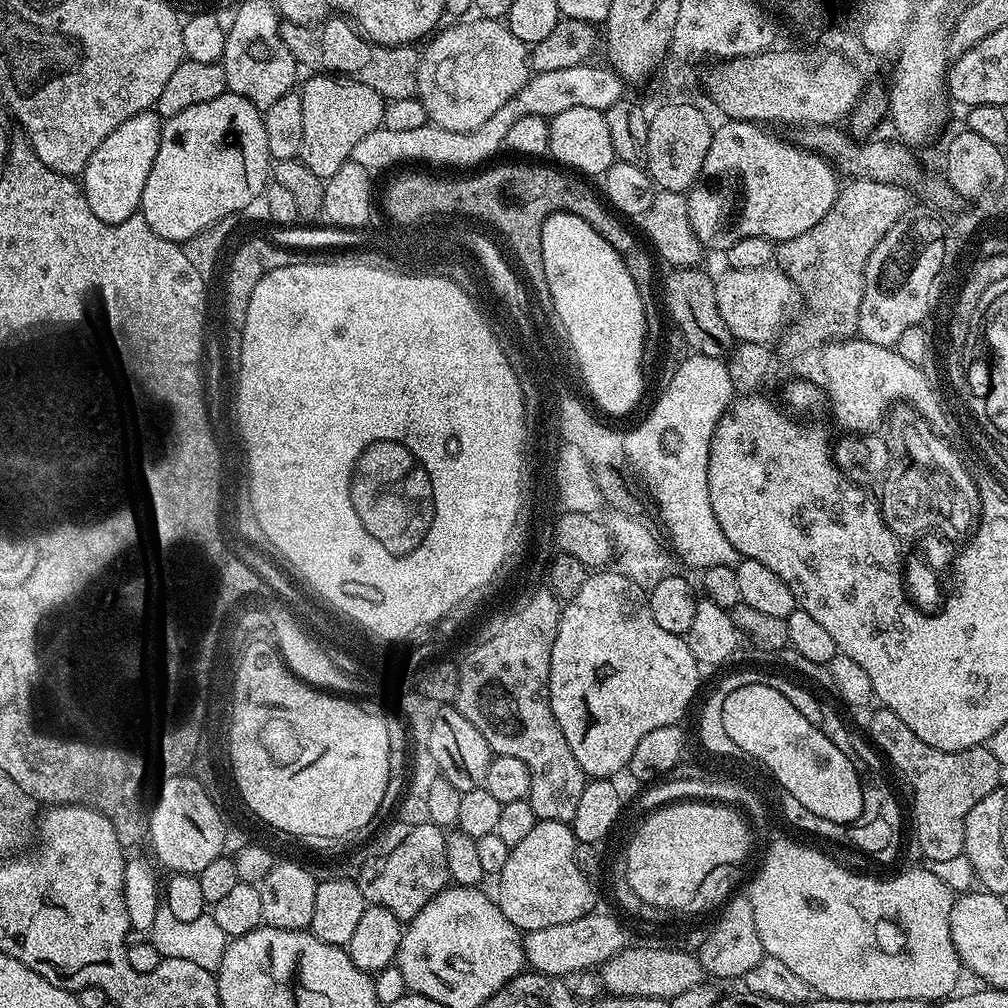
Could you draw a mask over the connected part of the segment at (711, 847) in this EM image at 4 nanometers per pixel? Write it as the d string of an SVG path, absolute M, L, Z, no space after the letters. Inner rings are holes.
M673 802L661 807L657 811L653 811L651 814L645 815L643 818L645 818L644 825L633 834L632 841L628 844L628 857L625 858L624 865L622 865L623 871L627 873L630 886L634 888L634 892L638 894L639 898L642 898L643 902L657 905L660 902L683 902L683 900L688 900L688 895L696 889L698 878L704 877L704 871L712 868L712 863L736 860L736 856L740 852L744 852L744 828L742 827L742 821L736 818L731 807L725 806L723 803Z

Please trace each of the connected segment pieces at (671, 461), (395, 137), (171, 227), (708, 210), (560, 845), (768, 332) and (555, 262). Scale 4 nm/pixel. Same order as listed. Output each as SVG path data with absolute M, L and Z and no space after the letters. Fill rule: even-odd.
M689 354L682 366L675 371L670 384L664 386L660 394L652 408L653 416L646 417L628 437L623 437L623 455L628 455L629 462L640 471L641 478L648 483L648 488L652 491L652 496L660 507L660 516L668 527L668 536L672 539L671 551L676 556L680 555L690 567L696 568L695 570L710 566L735 568L742 557L738 550L734 550L734 546L730 546L730 538L722 534L722 526L718 526L714 506L710 506L708 485L708 463L714 430L734 399L728 365L718 356Z
M585 62L578 66L566 66L562 70L546 70L537 72L518 90L494 118L482 122L478 130L469 132L455 132L445 128L437 128L429 122L418 126L418 130L390 130L386 127L375 128L362 138L352 151L352 160L358 162L369 174L384 172L395 164L404 164L407 160L421 160L424 164L437 164L440 168L468 168L475 169L483 165L496 151L504 148L506 130L518 122L518 118L527 116L542 116L551 118L562 114L562 110L571 110L574 106L590 106L590 110L604 112L614 102L625 99L625 81L612 71L611 67L595 68L592 62ZM475 164L480 164L476 165Z
M226 91L214 98L214 102L190 106L190 110L182 110L182 114L174 114L163 121L158 158L154 158L154 166L150 166L150 178L146 178L139 211L162 238L184 241L227 216L243 213L247 204L255 200L257 203L269 180L270 157L261 109L246 102L246 98Z
M725 119L723 123L712 133L710 150L700 171L700 181L686 193L690 226L694 226L694 234L705 250L712 251L713 248L724 254L730 246L734 246L734 242L742 242L742 238L761 236L773 242L798 238L798 234L806 234L810 226L818 226L818 222L830 214L830 206L834 206L839 198L842 184L836 181L837 169L827 159L796 142L787 144L763 132L760 129L763 127L751 120Z
M537 820L534 830L530 830L528 837L523 842L518 842L518 846L510 848L510 858L506 858L506 867L501 870L498 877L498 903L502 914L506 914L508 921L515 928L519 928L521 933L542 930L546 926L558 926L558 922L574 922L597 907L596 896L592 893L593 881L575 862L574 852L577 843L576 835L572 833L569 825L553 820Z
M776 266L762 270L728 270L725 273L716 280L716 297L718 310L733 337L740 342L771 345L772 339L776 335L777 339L782 329L797 319L796 307L802 304L800 293L785 272Z
M556 212L546 218L542 226L542 266L552 299L551 311L568 324L570 338L576 340L578 362L584 364L584 377L592 383L591 403L612 416L626 415L639 402L646 387L643 366L646 301L637 293L626 262L622 262L618 250L614 250L602 234L595 232L586 218L578 218L578 214L569 212Z

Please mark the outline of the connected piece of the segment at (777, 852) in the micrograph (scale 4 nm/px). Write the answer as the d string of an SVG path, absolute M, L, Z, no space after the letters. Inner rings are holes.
M778 843L768 858L764 873L755 873L751 877L752 889L746 892L750 906L754 906L754 926L758 926L758 938L762 938L762 946L767 955L778 958L785 966L790 966L802 982L806 982L809 989L817 997L829 1000L830 998L846 998L846 1002L878 1002L890 998L914 998L925 1002L939 1002L951 997L957 991L956 983L960 980L962 965L960 956L950 936L950 910L954 893L948 889L946 882L934 878L934 874L927 867L920 866L913 872L904 872L901 876L892 876L889 880L875 880L872 876L859 876L840 864L835 864L830 855L823 851L807 852L804 848L793 847L792 844Z

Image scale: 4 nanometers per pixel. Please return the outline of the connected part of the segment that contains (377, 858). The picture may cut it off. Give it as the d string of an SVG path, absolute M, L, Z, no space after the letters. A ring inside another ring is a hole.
M393 823L394 826L380 840L380 845L368 856L368 861L361 863L360 877L355 881L362 890L362 898L365 905L374 907L386 907L396 915L401 922L414 919L443 888L449 887L450 875L446 864L446 832L437 824L414 826L402 823Z

